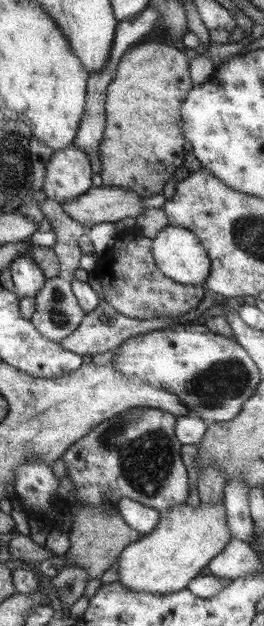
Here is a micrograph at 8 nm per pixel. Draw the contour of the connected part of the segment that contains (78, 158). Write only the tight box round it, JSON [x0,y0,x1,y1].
[42,143,92,202]

